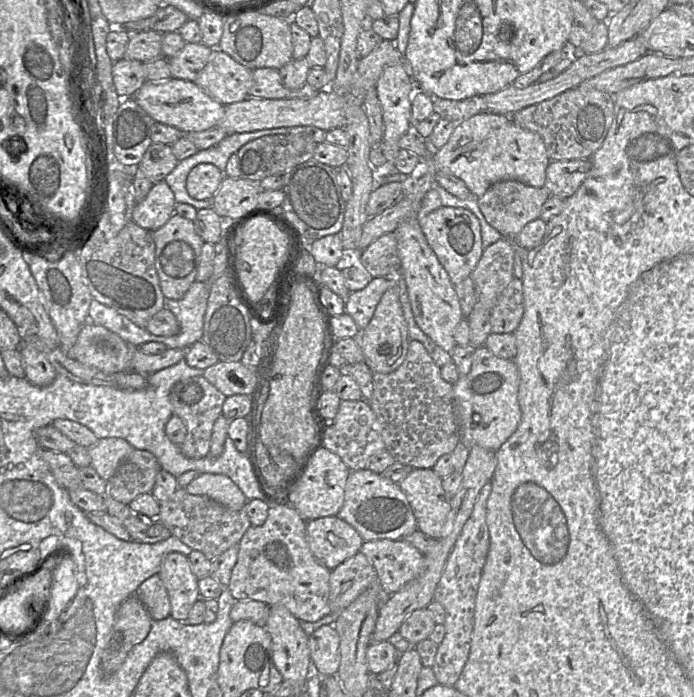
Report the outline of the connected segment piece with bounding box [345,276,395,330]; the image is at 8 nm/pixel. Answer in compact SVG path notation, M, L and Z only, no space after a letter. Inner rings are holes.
M372 277L366 287L349 293L345 300L345 312L360 330L368 325L382 295L392 284L395 284L395 278Z

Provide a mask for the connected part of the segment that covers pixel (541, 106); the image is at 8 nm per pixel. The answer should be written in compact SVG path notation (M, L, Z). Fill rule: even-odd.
M581 83L551 99L514 112L512 120L542 138L550 161L590 159L611 126L613 109L611 94Z

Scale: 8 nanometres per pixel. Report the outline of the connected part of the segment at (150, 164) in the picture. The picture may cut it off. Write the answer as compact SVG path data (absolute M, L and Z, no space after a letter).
M152 143L144 153L138 168L149 180L157 183L164 180L177 163L171 145Z

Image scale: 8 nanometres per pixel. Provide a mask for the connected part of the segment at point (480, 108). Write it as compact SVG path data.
M435 94L429 96L434 112L454 123L460 123L480 112L491 112L487 111L483 96L472 96L464 100L442 99Z

